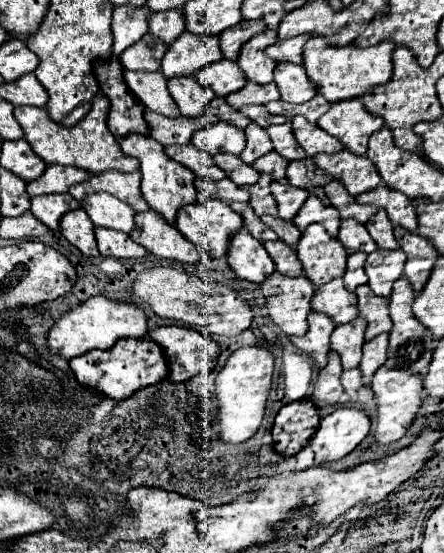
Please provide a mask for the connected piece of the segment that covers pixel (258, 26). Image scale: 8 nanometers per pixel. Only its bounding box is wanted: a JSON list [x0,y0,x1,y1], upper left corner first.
[218,21,266,61]

